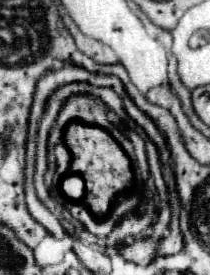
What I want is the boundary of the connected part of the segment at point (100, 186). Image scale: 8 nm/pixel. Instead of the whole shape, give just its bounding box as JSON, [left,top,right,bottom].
[63,122,133,216]

